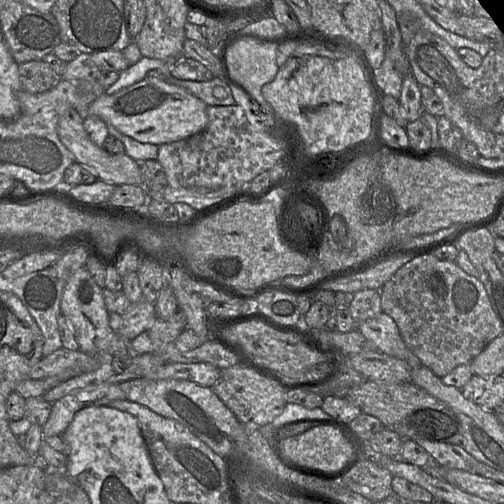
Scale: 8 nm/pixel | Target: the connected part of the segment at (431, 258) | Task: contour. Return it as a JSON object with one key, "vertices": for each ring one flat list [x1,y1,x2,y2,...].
{"vertices":[[418,253,412,256,413,259,401,268,399,268,394,275,382,286,380,289,381,308,384,313,389,315,397,324,400,335,406,346,420,359,420,361,428,367,436,376,442,378,450,373,456,367,462,364,470,364,472,360,477,357,485,347,498,335,502,333,500,322,491,306,489,297,484,285,478,279,468,275,455,262,439,260,434,255]]}

